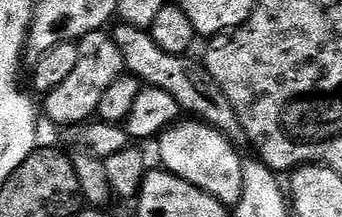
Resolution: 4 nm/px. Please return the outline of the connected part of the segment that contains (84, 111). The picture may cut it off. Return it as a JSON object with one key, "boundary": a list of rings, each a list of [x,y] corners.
{"boundary":[[[107,29],[90,32],[85,38],[80,39],[78,45],[80,59],[74,72],[70,72],[69,79],[48,93],[42,102],[47,121],[49,118],[50,121],[64,126],[63,128],[79,126],[89,121],[99,111],[106,92],[126,70],[122,52]]]}

